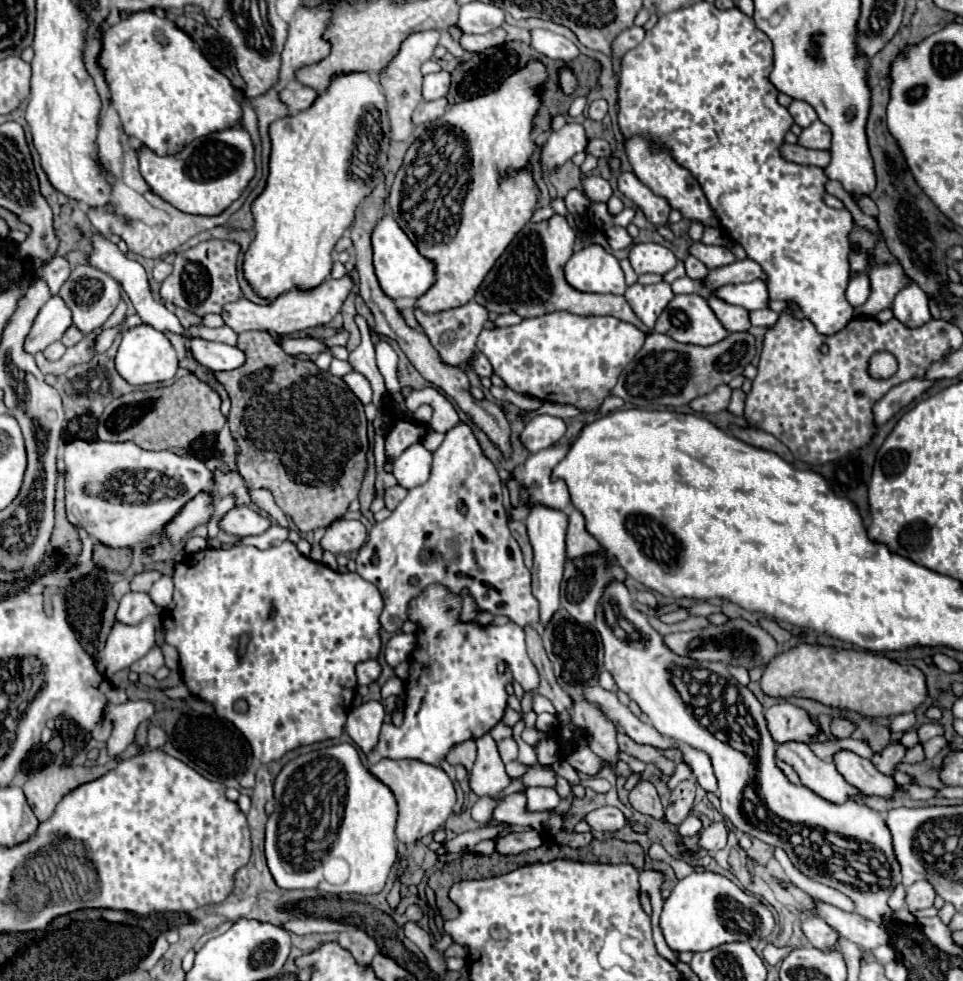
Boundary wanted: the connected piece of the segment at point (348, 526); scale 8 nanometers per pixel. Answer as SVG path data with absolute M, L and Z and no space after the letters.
M340 518L338 522L326 528L322 544L324 550L330 550L334 554L350 554L360 550L364 540L366 540L366 528L362 522Z

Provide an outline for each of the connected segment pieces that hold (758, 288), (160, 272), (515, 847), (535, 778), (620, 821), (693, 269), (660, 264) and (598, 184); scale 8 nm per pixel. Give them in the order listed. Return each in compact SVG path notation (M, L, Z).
M752 280L744 284L730 284L722 286L716 294L724 302L744 306L746 310L758 310L758 308L768 308L768 286L764 280Z
M160 260L160 262L156 262L152 276L154 276L154 280L156 280L156 282L162 282L162 280L166 280L166 278L170 276L170 272L172 272L172 264L168 264L168 262Z
M536 830L528 832L510 832L504 838L496 840L496 850L500 854L520 854L526 850L534 850L542 844L542 834Z
M532 766L526 770L526 774L520 776L520 782L524 786L554 786L556 784L556 774L548 766Z
M602 806L598 810L592 810L584 816L586 824L592 828L592 830L602 830L602 832L614 832L614 830L620 830L624 828L624 824L628 822L624 818L624 814L614 808L614 806Z
M688 256L684 264L686 264L686 274L690 278L704 278L708 274L708 268L698 258L694 258L694 256Z
M634 244L630 248L630 264L638 274L666 274L676 262L676 256L660 244Z
M584 176L582 188L584 188L586 196L590 198L590 202L608 202L608 198L612 196L610 184L600 176Z

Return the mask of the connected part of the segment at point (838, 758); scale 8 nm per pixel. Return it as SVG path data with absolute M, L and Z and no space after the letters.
M836 752L834 764L846 782L858 788L862 794L886 800L894 800L898 796L900 786L894 782L894 778L878 772L868 758L860 758L854 752Z

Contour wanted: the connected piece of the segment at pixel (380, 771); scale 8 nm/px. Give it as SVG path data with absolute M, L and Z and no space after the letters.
M380 760L378 764L370 766L370 772L382 780L392 794L396 796L398 802L398 824L396 824L396 838L402 844L416 842L438 828L444 826L448 816L452 814L452 808L456 804L456 790L448 774L438 768L430 766L418 760Z

